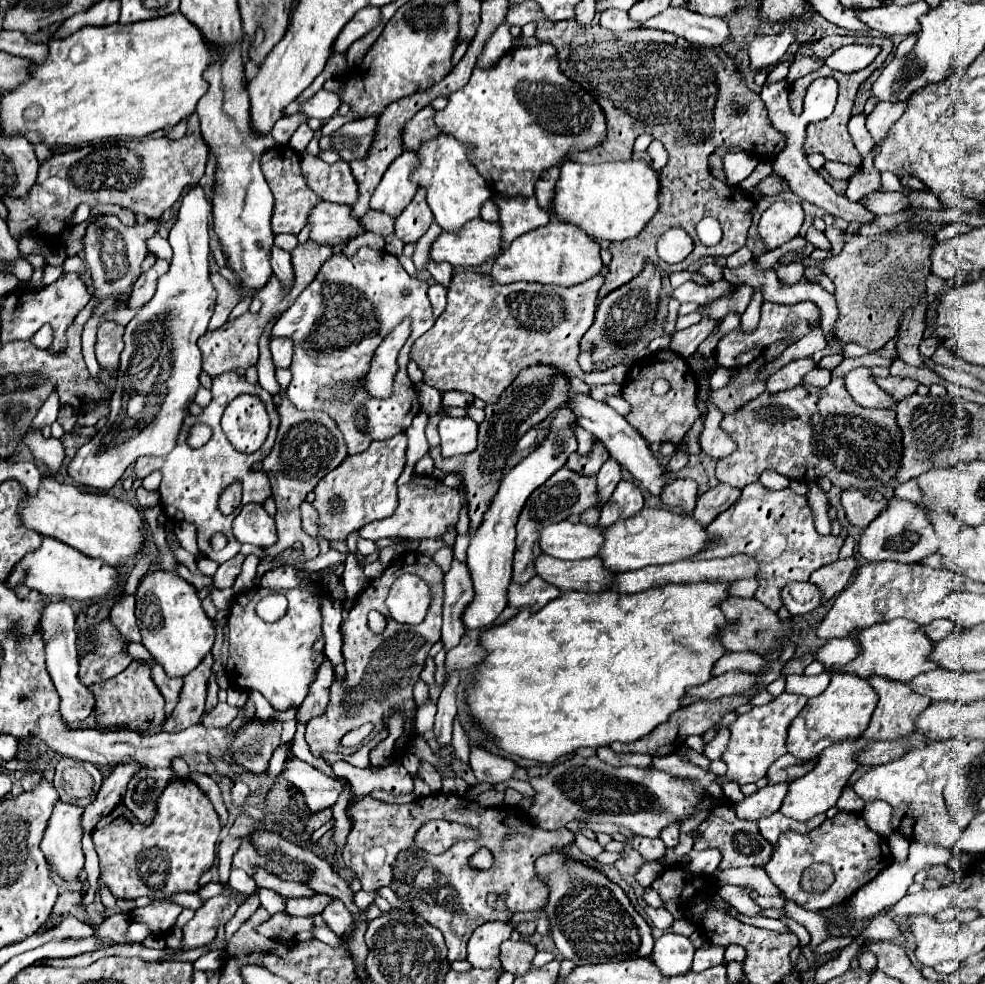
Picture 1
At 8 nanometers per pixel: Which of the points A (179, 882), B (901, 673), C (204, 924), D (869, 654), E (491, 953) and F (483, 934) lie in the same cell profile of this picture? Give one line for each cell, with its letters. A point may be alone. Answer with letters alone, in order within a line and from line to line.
A
B D
C
E F

